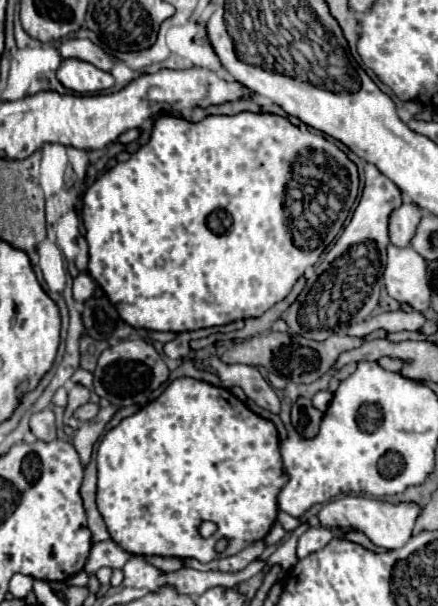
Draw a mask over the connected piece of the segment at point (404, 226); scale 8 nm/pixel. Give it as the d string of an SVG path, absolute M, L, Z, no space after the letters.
M405 202L401 208L397 208L389 220L391 244L395 244L399 248L409 246L411 236L415 236L415 228L417 228L419 220L421 220L421 210L417 204Z

